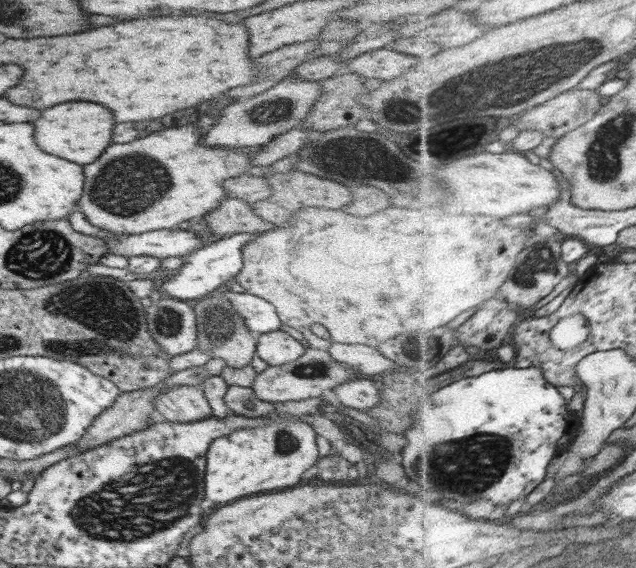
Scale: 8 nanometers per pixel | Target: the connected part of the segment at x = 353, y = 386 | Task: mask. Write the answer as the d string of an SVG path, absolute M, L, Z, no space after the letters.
M359 376L358 379L341 383L331 389L335 399L344 407L367 411L379 402L378 390L371 381Z

